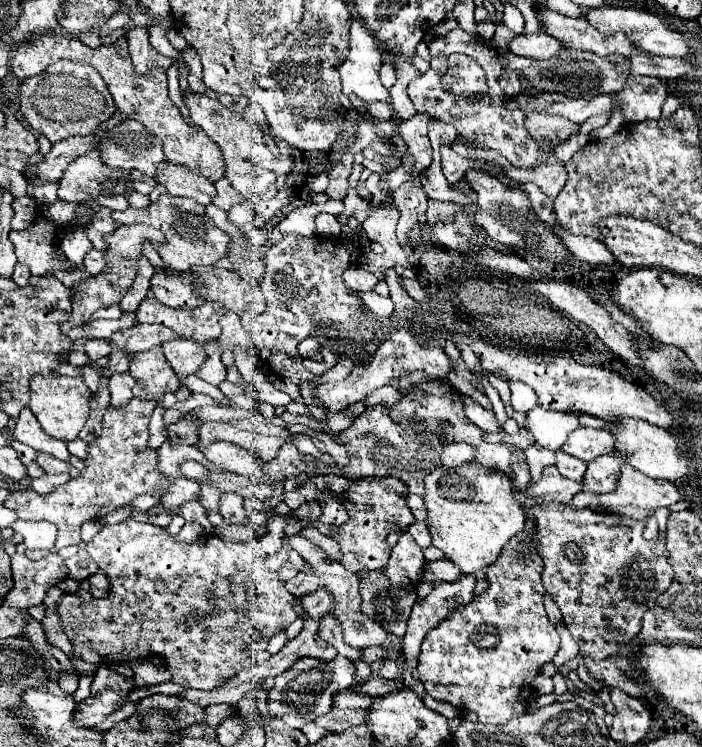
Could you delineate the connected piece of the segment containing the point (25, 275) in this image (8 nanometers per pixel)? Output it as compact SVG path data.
M16 263L16 269L14 269L14 273L12 273L12 279L14 279L20 287L24 287L24 285L28 283L28 279L30 279L30 269L28 269L26 265L22 265L22 263Z

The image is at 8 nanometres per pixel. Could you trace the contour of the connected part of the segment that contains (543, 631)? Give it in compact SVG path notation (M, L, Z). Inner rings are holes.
M536 529L514 535L502 549L498 561L487 567L488 589L476 595L468 605L452 611L452 615L440 621L422 641L422 653L418 659L420 681L426 693L436 701L446 701L458 709L474 711L480 723L506 725L510 719L526 715L530 711L530 697L534 697L532 681L540 673L544 663L550 663L560 647L560 637L554 625L548 621L542 597L546 593L542 581L542 561L538 555Z

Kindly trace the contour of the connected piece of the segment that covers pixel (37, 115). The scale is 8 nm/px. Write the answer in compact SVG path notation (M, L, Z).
M58 61L40 75L22 81L20 103L30 127L40 135L46 135L52 143L74 135L88 135L116 113L114 99L96 69L72 61Z

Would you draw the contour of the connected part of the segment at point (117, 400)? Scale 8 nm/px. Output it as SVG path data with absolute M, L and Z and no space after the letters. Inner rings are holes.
M122 373L122 375L116 375L114 381L110 381L110 393L112 393L112 399L110 399L110 405L112 407L122 407L126 405L126 401L130 401L134 395L132 395L132 389L134 389L136 381L134 377L130 377L128 373Z

